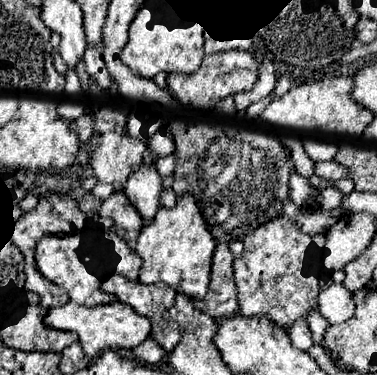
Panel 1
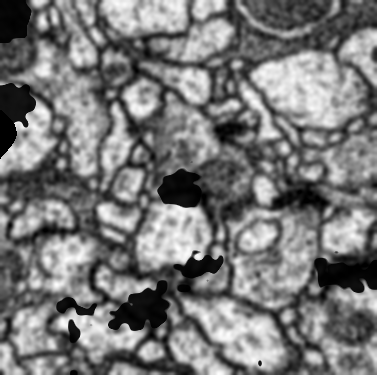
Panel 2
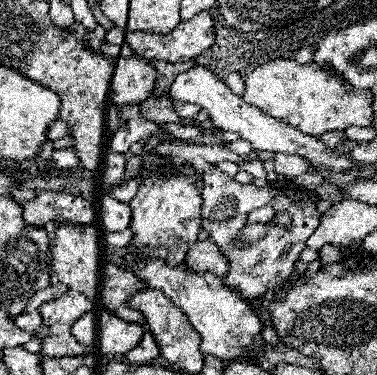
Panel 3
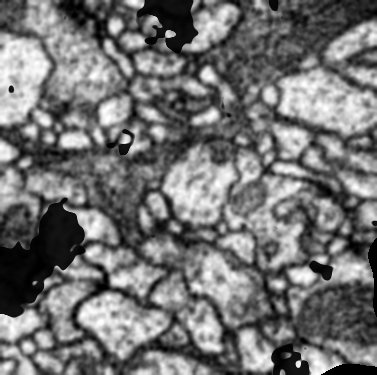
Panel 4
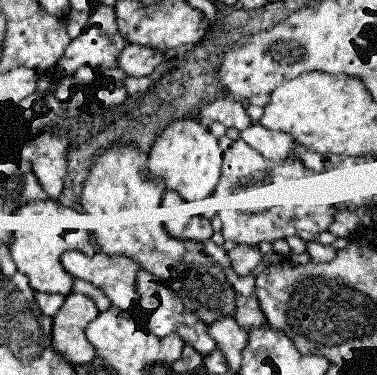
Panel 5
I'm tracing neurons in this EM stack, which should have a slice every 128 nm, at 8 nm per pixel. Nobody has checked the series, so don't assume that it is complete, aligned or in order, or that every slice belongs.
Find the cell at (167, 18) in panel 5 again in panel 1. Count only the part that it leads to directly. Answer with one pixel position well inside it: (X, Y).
(219, 76)

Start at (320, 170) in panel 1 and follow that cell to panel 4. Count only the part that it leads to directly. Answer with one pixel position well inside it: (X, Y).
(291, 139)

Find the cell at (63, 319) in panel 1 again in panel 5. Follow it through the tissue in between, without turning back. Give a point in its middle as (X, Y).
(126, 344)

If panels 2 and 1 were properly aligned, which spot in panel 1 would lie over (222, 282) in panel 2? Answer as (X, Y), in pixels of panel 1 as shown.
(228, 284)

